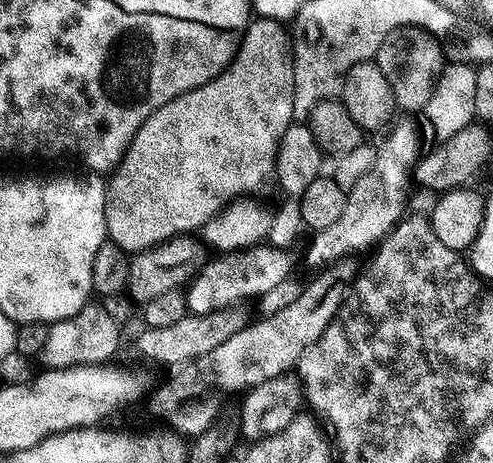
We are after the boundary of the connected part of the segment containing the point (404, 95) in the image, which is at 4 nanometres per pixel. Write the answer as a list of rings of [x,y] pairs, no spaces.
[[[405,27],[388,34],[377,47],[374,61],[376,70],[380,70],[384,82],[388,82],[388,90],[392,90],[398,102],[425,101],[437,86],[441,70],[448,64],[446,45],[418,27]]]

